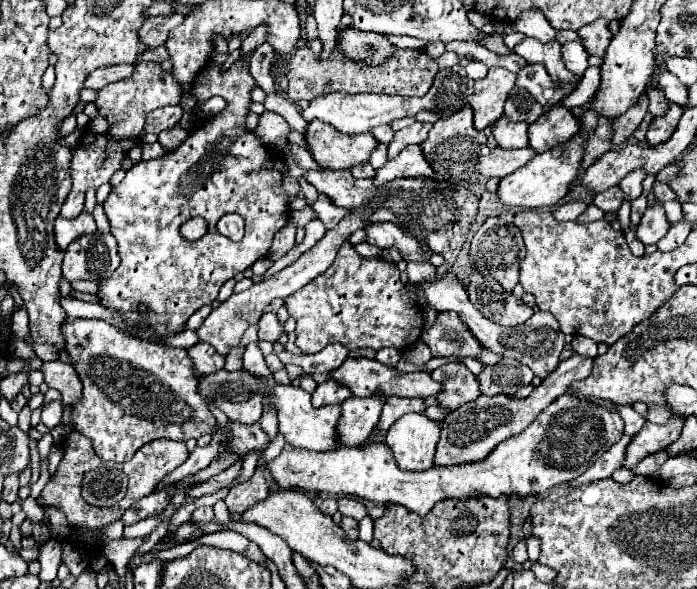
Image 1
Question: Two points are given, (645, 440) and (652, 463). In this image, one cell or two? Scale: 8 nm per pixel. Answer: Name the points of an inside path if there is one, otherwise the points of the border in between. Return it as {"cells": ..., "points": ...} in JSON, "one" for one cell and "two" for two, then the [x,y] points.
{"cells":"two","points":[[631,470],[636,465],[639,465],[640,461],[649,454],[667,450]]}

